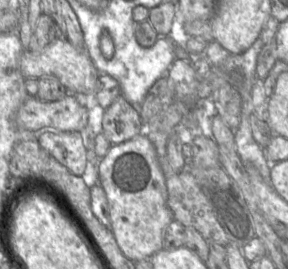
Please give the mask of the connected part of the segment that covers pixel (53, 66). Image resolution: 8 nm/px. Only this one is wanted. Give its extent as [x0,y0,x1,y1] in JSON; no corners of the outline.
[19,38,99,94]

